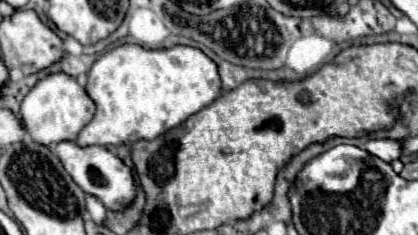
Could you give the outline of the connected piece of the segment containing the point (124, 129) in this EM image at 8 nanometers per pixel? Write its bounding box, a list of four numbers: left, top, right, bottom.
[76,45,222,147]

